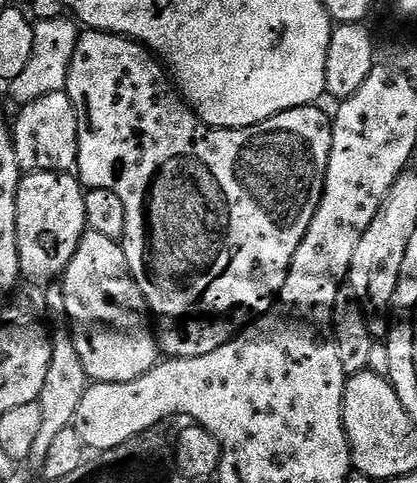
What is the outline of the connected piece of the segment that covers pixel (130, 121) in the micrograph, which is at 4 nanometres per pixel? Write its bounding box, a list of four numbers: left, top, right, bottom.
[64,31,336,358]

